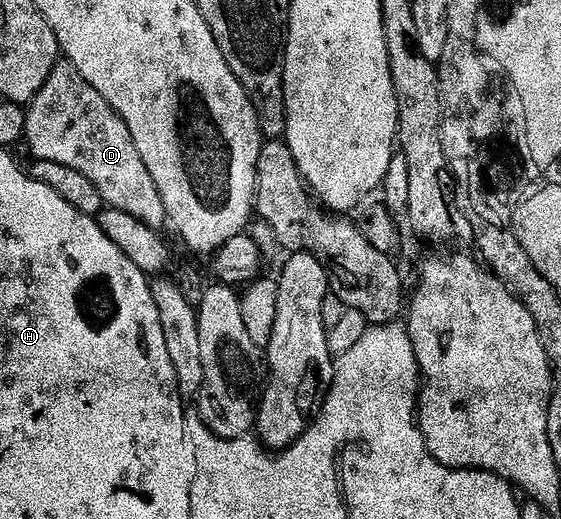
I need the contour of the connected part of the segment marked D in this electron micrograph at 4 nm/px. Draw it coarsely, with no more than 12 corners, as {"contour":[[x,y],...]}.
{"contour":[[66,59],[27,106],[35,160],[89,177],[155,229],[165,205],[130,127]]}

